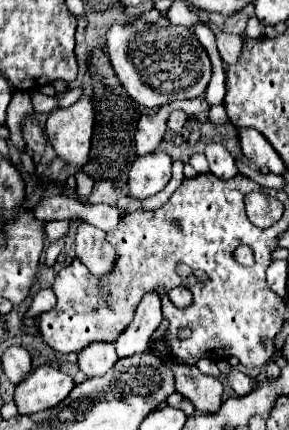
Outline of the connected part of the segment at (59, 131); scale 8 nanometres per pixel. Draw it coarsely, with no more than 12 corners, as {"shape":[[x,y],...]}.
{"shape":[[82,96],[48,114],[56,154],[84,166],[94,130],[94,102]]}

